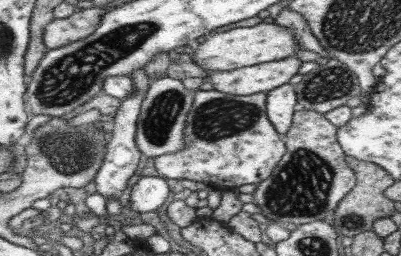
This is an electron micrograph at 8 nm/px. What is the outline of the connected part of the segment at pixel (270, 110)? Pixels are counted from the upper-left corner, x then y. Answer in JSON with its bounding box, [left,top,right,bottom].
[266,84,298,138]

